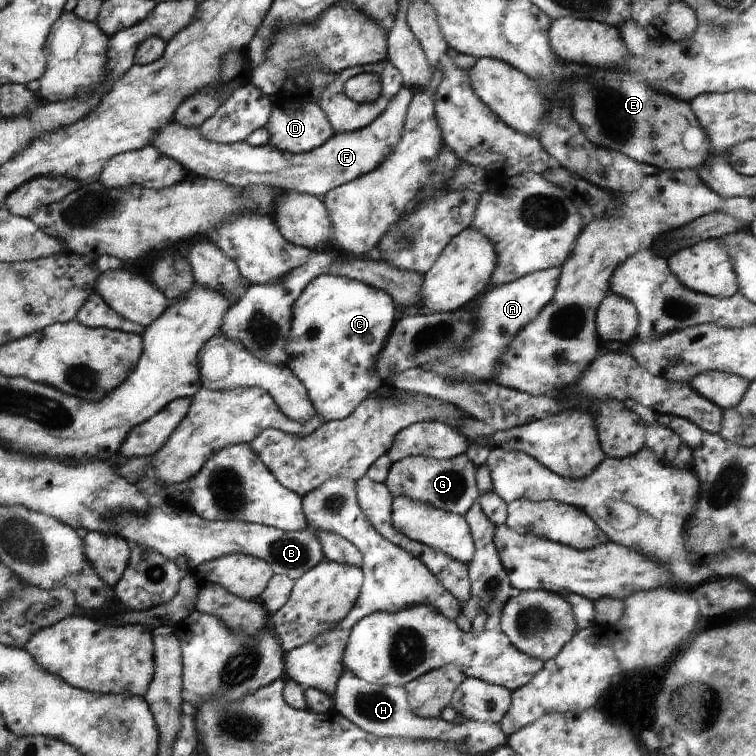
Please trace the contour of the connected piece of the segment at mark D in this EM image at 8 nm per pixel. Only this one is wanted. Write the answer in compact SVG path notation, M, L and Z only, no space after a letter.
M302 99L297 102L286 102L286 104L281 100L275 103L266 130L269 134L268 145L280 149L280 152L296 154L312 152L315 148L322 147L336 133L323 109L316 103L312 104Z

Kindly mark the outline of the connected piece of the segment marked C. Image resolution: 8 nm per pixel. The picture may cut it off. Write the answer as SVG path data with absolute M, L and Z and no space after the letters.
M328 273L316 276L295 300L294 319L286 346L289 354L286 366L306 386L315 412L324 421L347 419L369 395L382 386L377 374L377 364L383 353L382 348L387 344L390 330L395 329L394 322L396 306L387 292L346 277Z

